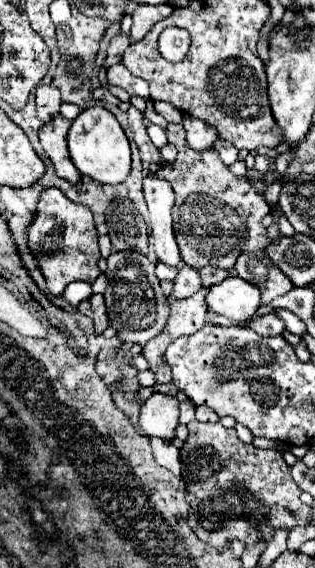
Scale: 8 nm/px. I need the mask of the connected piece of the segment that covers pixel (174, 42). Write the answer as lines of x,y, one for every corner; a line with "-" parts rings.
165,28
159,36
159,52
165,58
185,58
189,50
189,34
181,28

